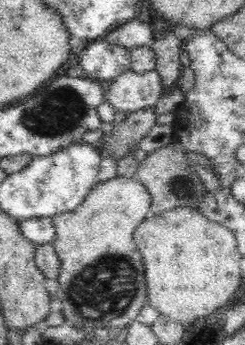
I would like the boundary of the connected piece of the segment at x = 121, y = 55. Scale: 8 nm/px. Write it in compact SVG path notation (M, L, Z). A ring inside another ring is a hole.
M101 38L83 49L78 62L85 71L85 77L107 85L131 70L131 57L129 49L112 45Z

